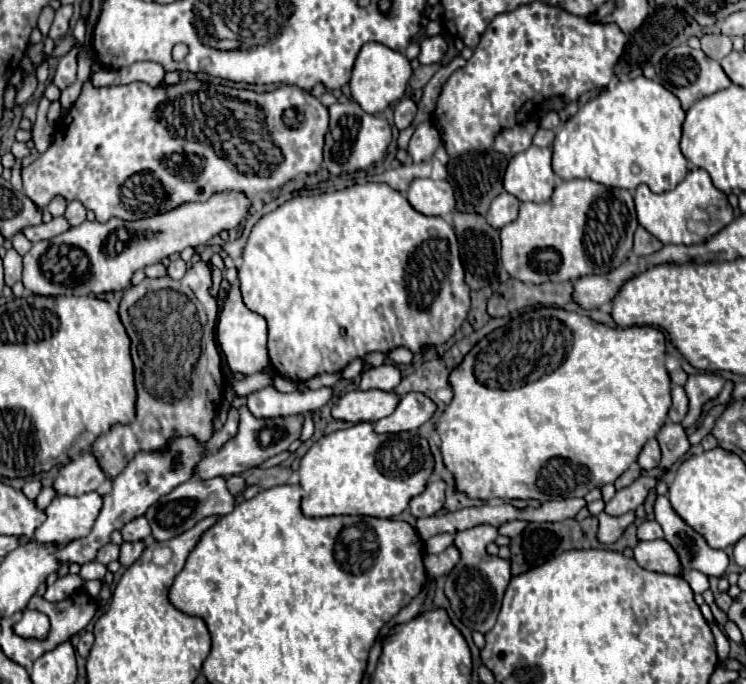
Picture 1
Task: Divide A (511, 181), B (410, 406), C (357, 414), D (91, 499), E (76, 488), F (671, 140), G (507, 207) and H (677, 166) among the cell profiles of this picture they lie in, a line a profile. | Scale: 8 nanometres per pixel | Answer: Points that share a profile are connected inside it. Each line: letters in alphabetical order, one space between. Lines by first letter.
A
B
C
D
E
F H
G

